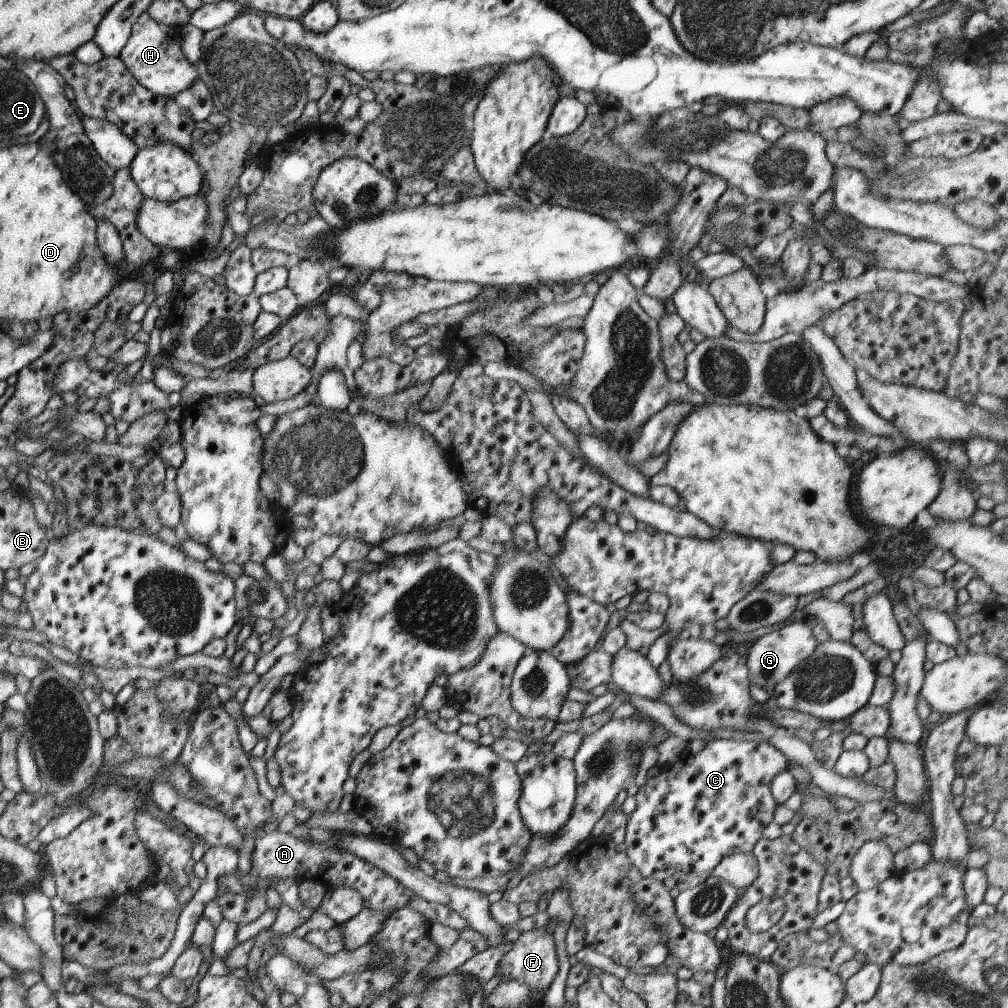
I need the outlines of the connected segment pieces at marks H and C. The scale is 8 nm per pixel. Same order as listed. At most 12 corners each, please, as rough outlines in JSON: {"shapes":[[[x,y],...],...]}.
{"shapes":[[[135,19],[118,57],[143,88],[174,97],[198,78],[178,29]],[[714,739],[635,793],[630,866],[663,882],[751,853],[786,770]]]}

